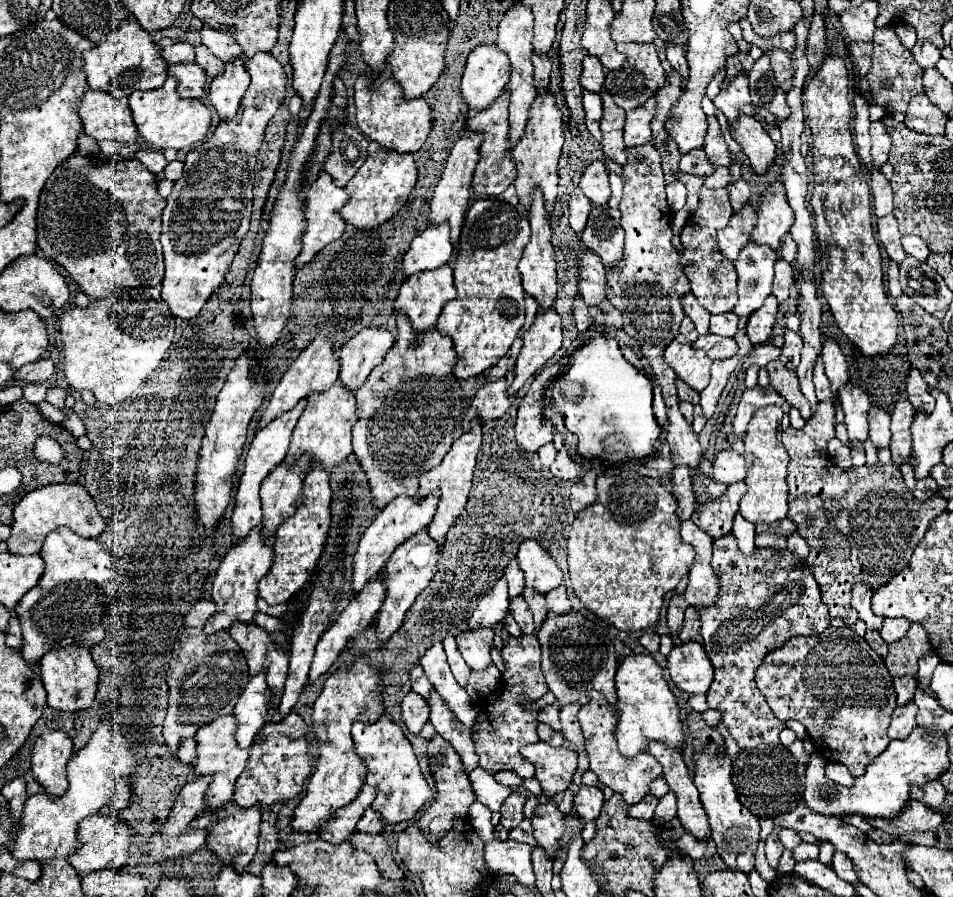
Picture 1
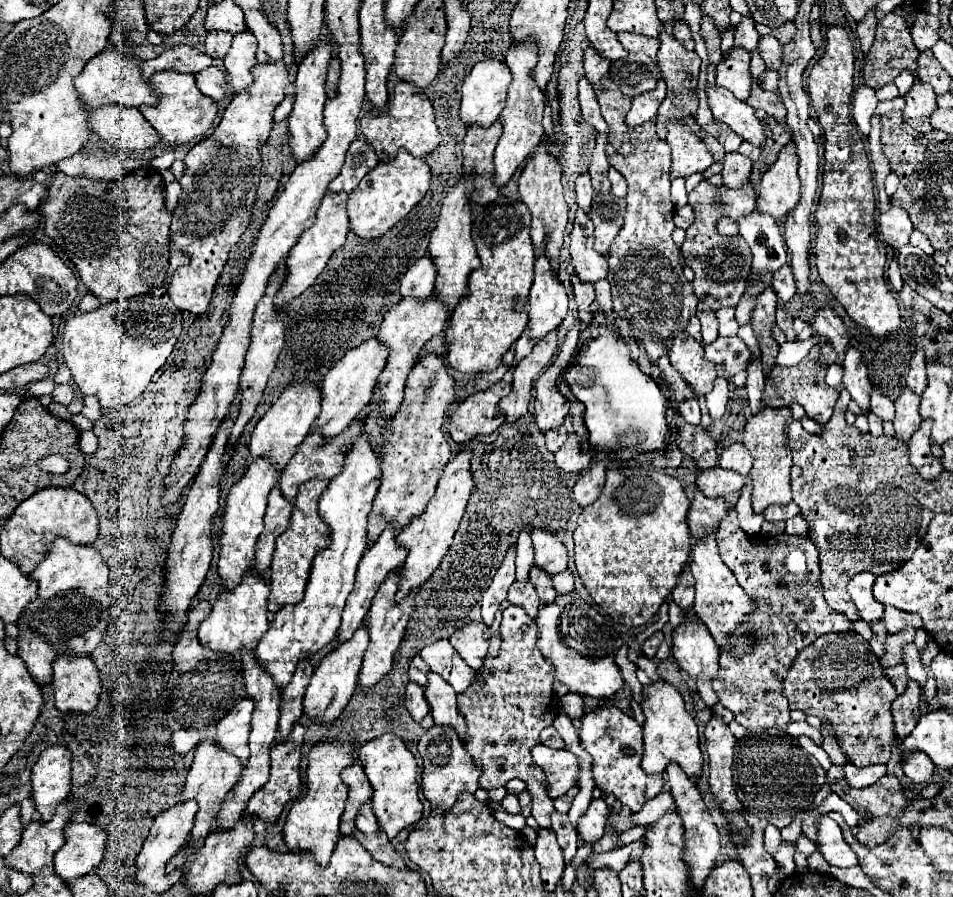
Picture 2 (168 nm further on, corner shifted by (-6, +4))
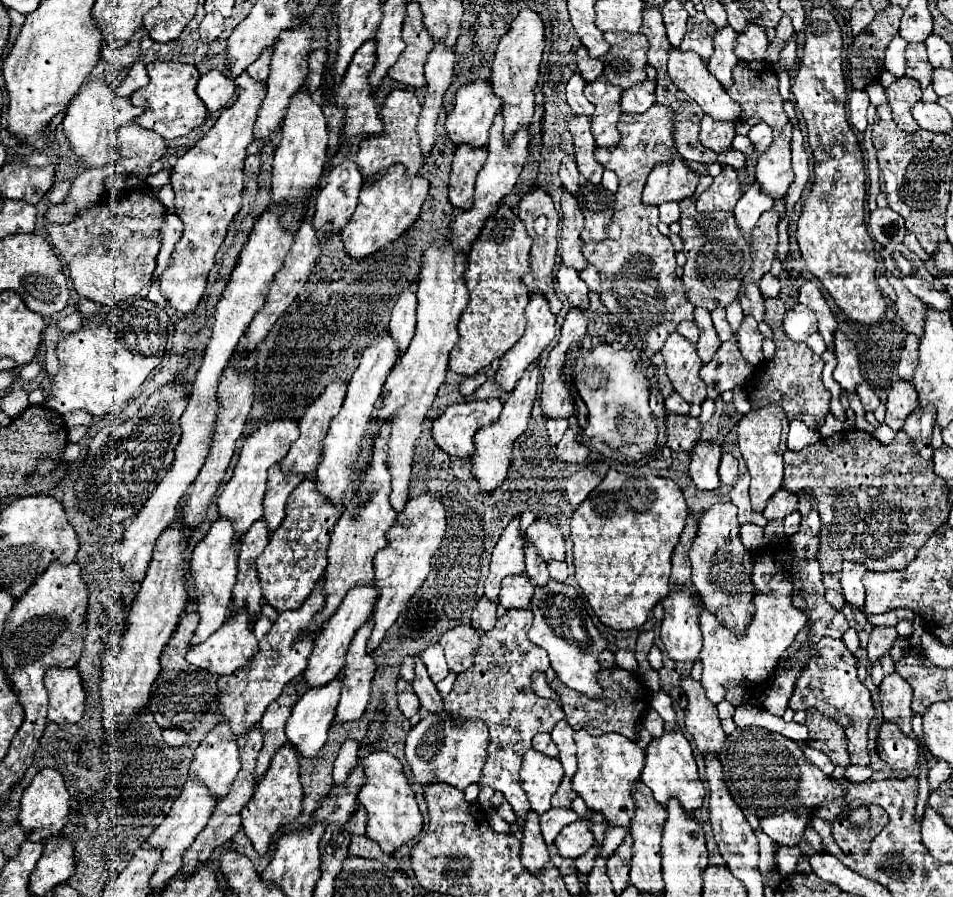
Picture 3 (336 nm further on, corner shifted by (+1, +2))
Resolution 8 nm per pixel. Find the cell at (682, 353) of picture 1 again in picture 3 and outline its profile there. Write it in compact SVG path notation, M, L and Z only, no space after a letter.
M669 334L661 350L667 366L667 376L675 388L689 404L701 404L707 398L707 386L699 376L701 358L697 356L695 344L685 340L681 334Z

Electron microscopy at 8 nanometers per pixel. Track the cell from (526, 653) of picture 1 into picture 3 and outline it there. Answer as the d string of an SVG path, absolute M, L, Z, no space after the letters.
M507 610L491 632L481 632L481 646L473 658L473 668L459 674L453 690L443 698L445 712L453 718L453 724L463 720L483 720L489 728L489 746L479 788L491 786L505 794L507 802L513 806L515 814L525 818L531 812L525 790L519 784L519 770L523 752L531 746L531 740L539 732L551 732L553 726L563 718L563 710L557 702L537 696L531 690L531 680L535 672L545 672L549 668L549 658L545 650L529 642L527 630L531 628L531 610Z

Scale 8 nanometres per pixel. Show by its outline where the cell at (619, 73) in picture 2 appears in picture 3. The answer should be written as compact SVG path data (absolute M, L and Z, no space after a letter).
M607 32L605 40L611 46L605 56L605 78L623 90L643 82L647 74L647 38L631 32Z

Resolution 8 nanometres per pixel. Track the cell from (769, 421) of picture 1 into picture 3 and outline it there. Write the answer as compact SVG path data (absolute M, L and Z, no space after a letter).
M765 406L751 410L739 420L737 428L737 446L747 464L751 476L751 506L755 512L763 512L767 500L781 488L783 478L783 450L785 450L785 430L789 420L785 412L777 406Z

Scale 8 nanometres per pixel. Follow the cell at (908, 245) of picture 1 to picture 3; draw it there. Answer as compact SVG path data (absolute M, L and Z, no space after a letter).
M909 232L909 234L905 236L905 240L903 240L903 244L905 244L905 246L907 246L909 250L911 250L911 252L915 252L915 254L917 254L917 256L919 256L921 260L925 260L925 262L927 262L927 260L931 258L931 256L929 256L929 254L927 254L927 252L923 250L923 246L919 244L919 240L915 238L915 234L913 234L913 232Z

